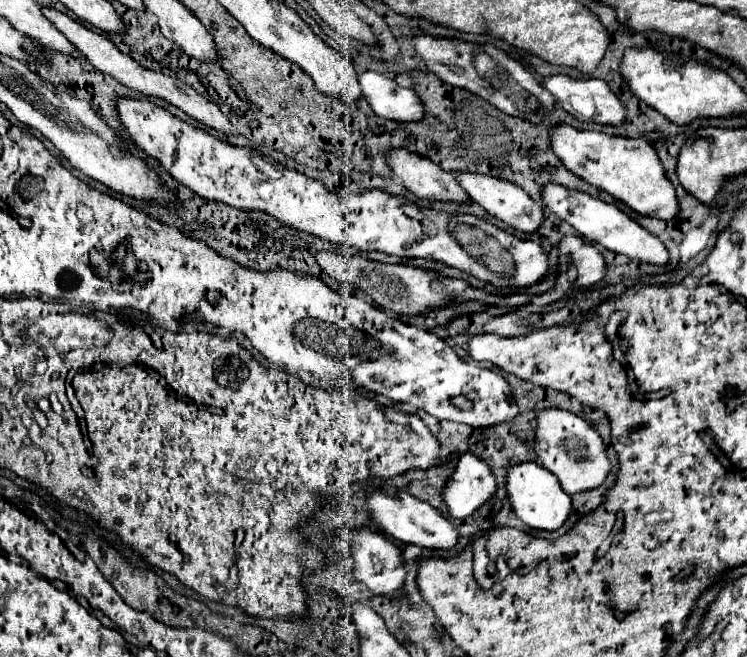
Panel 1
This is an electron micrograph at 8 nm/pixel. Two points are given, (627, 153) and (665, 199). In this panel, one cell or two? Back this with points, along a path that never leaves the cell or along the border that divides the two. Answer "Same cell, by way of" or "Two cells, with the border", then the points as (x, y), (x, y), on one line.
Same cell, by way of (647, 179)

